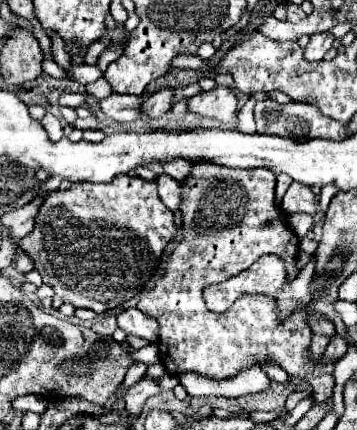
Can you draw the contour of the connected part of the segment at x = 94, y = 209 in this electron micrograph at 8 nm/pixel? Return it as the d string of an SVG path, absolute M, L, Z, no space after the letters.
M119 174L107 184L79 182L69 190L49 192L35 218L35 228L21 242L21 250L33 260L35 266L45 266L37 268L43 272L43 284L51 286L55 294L63 298L63 302L101 314L125 304L137 294L139 288L145 286L159 266L159 258L173 234L173 214L159 200L155 182L139 176Z

